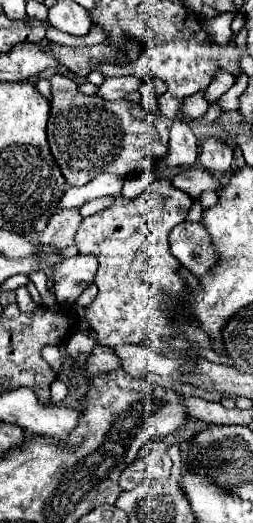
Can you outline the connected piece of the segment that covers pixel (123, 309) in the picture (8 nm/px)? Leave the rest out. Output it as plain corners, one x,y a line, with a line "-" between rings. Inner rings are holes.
159,178
138,198
119,196
111,206
101,212
87,216
75,236
75,246
81,254
95,254
99,258
99,268
95,274
95,284
99,288
97,298
85,308
85,320
93,328
99,346
119,346
119,344
147,344
157,354
177,352
161,342
161,336
171,336
183,332
189,342
209,348
207,334
197,328
187,316
183,316
181,306
171,306
163,296
181,300
187,282
179,276
179,262
169,252
167,236
179,222
185,220
191,196
175,190
171,180

